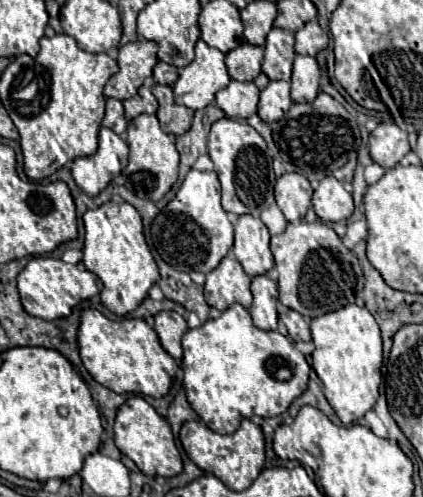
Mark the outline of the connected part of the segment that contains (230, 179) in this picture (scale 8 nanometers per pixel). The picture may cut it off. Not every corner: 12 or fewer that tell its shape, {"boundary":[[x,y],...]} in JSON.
{"boundary":[[219,119],[209,156],[223,209],[259,217],[275,203],[273,159],[247,123]]}

